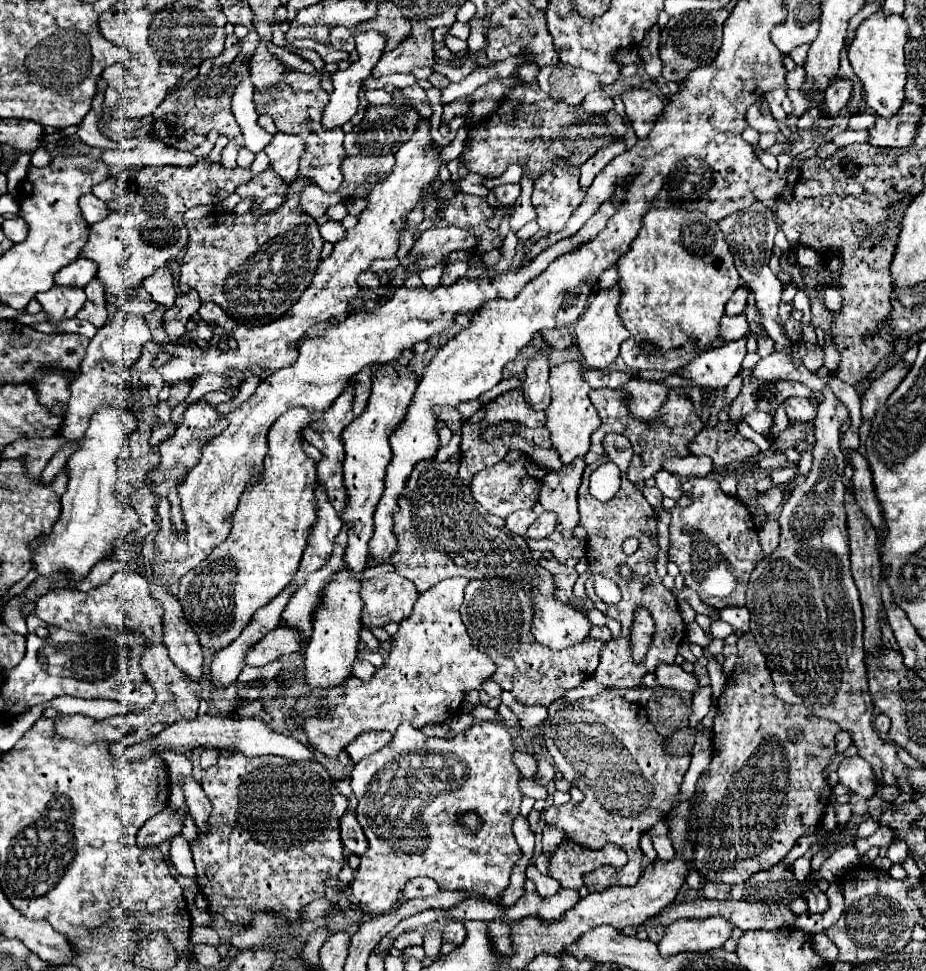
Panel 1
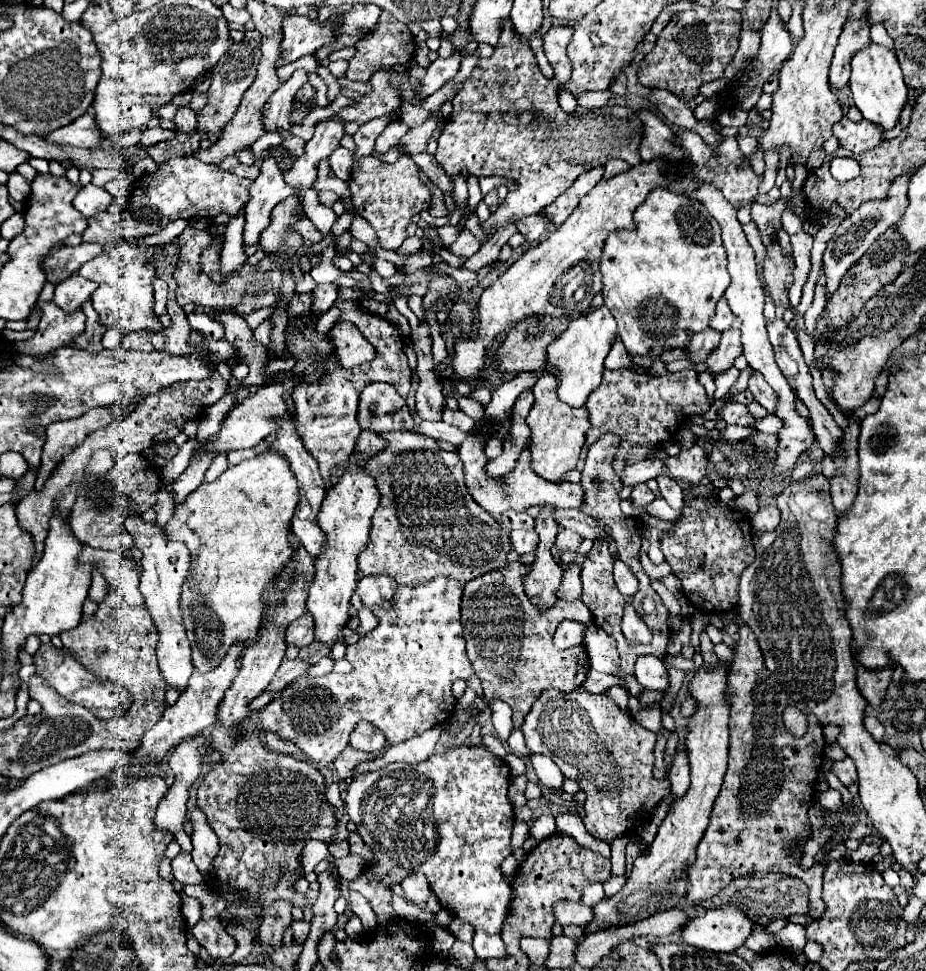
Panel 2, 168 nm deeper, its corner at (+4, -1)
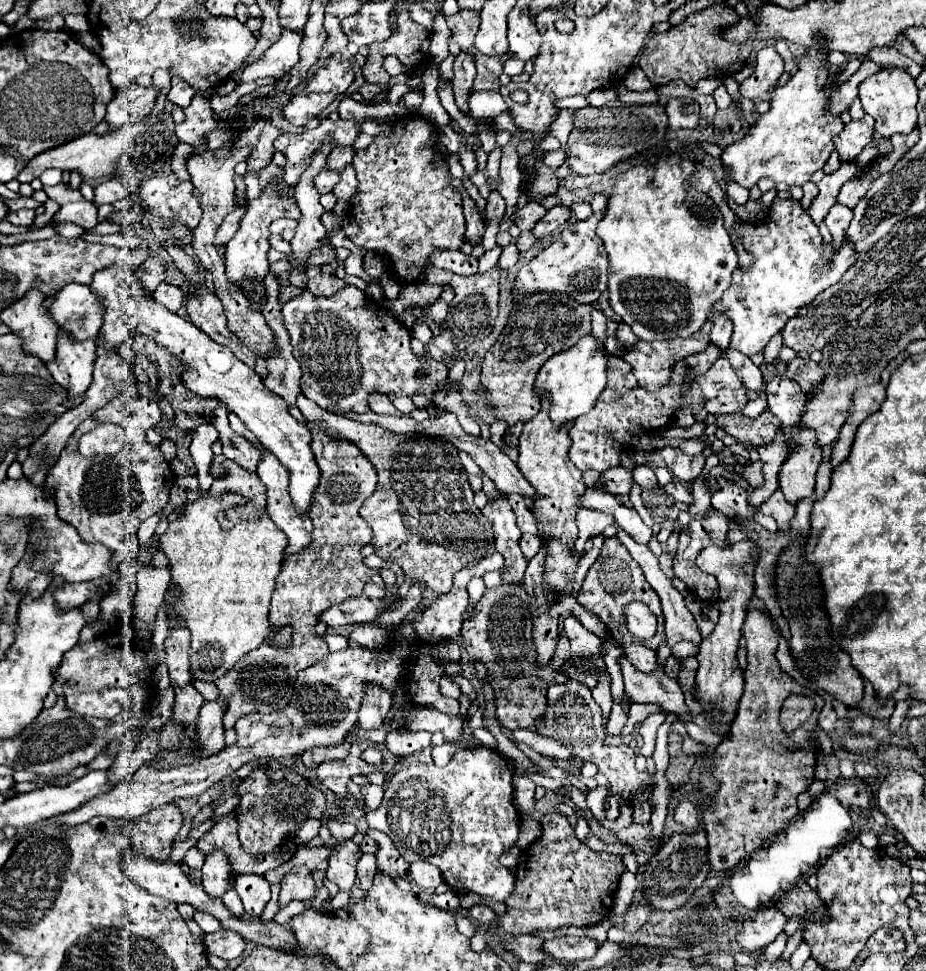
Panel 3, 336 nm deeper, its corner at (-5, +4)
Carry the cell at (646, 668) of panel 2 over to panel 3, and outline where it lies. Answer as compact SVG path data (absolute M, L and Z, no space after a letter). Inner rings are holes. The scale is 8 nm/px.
M633 644L629 648L623 648L623 654L631 660L631 664L635 668L639 668L641 672L653 672L657 668L657 652L653 652L651 648L643 646L643 644Z

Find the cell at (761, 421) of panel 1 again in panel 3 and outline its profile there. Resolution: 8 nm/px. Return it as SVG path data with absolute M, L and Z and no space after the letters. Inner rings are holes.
M741 386L739 390L721 390L715 400L709 400L709 404L705 404L705 408L711 414L733 414L745 408L747 404L749 404L747 388Z

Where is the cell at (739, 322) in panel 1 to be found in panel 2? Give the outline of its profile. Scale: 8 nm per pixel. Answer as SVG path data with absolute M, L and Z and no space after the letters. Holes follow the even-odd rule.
M706 329L706 331L700 331L692 337L692 341L688 343L688 347L684 349L686 351L686 359L690 363L704 363L708 359L708 353L712 349L716 349L716 345L720 343L720 333L718 331L712 331L712 329Z

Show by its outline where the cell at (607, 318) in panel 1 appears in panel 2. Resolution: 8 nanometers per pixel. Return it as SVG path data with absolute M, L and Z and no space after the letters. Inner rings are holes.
M600 307L586 317L572 319L568 329L554 343L548 345L546 367L558 379L556 393L560 395L560 401L564 401L570 407L584 407L586 405L588 395L602 381L604 359L606 359L614 339L616 339L616 321L606 307Z

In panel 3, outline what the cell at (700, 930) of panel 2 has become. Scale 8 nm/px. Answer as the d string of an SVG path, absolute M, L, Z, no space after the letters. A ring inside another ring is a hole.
M777 908L761 910L755 920L745 920L743 930L737 934L737 944L741 950L755 952L771 944L783 930L787 918Z

